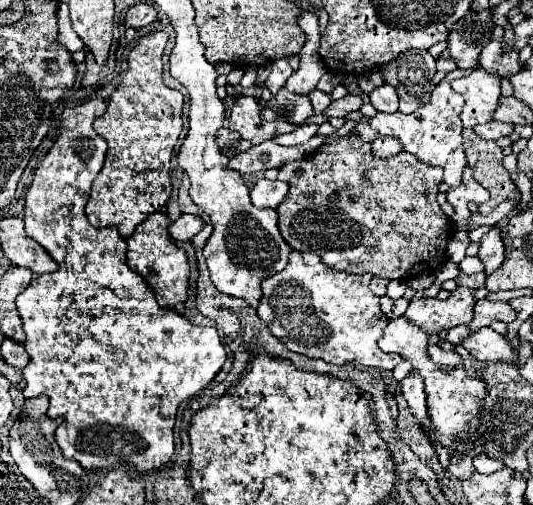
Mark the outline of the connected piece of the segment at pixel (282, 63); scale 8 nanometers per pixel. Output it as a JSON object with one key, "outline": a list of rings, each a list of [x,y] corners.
{"outline":[[[283,57],[278,59],[278,61],[272,61],[272,73],[270,73],[270,77],[266,79],[266,87],[272,91],[272,93],[276,93],[282,87],[285,86],[285,83],[293,73],[293,69],[291,68],[288,58]]]}

